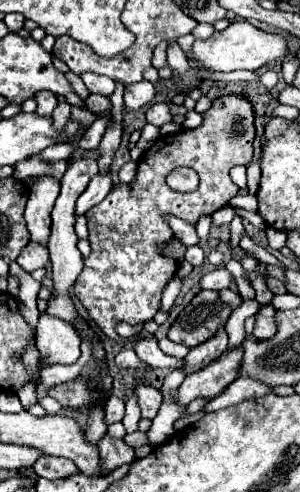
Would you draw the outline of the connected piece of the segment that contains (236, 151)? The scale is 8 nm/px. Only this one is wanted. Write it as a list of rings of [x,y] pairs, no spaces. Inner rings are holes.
[[[228,94],[228,96],[220,96],[212,102],[212,106],[202,114],[202,124],[198,128],[192,130],[180,130],[176,134],[170,136],[160,136],[152,148],[148,148],[138,164],[136,170],[136,178],[132,184],[114,184],[112,190],[108,192],[108,196],[96,204],[94,208],[88,210],[86,218],[88,218],[88,242],[92,246],[92,254],[84,260],[84,270],[80,272],[80,276],[76,278],[74,284],[74,294],[78,296],[78,300],[84,304],[84,308],[88,310],[90,318],[96,322],[96,326],[114,342],[118,344],[136,344],[140,336],[132,336],[132,338],[120,338],[114,330],[116,322],[124,320],[132,326],[136,324],[144,324],[148,320],[154,318],[154,314],[160,308],[160,298],[162,292],[166,288],[166,284],[176,276],[178,270],[178,260],[168,260],[168,256],[160,256],[160,248],[156,248],[156,244],[164,244],[164,240],[174,240],[174,232],[170,230],[170,226],[166,224],[166,220],[162,218],[164,214],[174,214],[182,220],[186,220],[188,224],[198,224],[198,220],[202,216],[214,214],[216,210],[228,206],[228,202],[238,194],[238,186],[230,180],[230,168],[238,166],[238,164],[248,164],[252,160],[252,152],[254,152],[254,136],[256,136],[256,128],[254,128],[254,106],[252,102],[244,96],[244,94]],[[176,166],[190,166],[198,172],[200,176],[200,186],[194,192],[188,194],[178,194],[174,190],[168,188],[166,184],[166,176],[170,170],[174,170]]]

